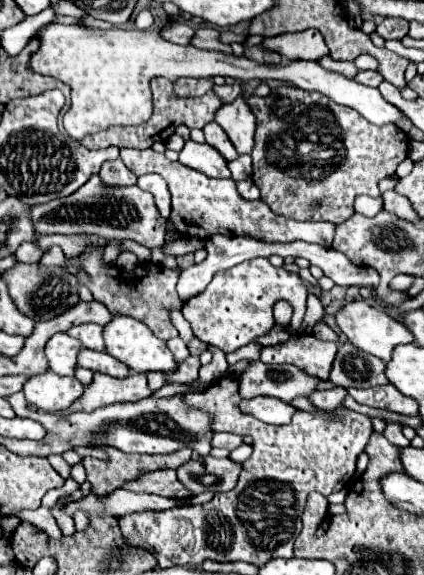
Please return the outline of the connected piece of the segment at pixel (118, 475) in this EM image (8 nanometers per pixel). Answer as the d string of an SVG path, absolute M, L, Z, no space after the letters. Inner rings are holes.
M91 445L91 449L99 449L99 451L107 453L107 459L83 457L83 465L87 469L87 479L91 483L93 493L97 493L97 495L105 495L105 493L121 487L125 481L137 479L143 473L149 473L149 471L155 471L155 469L167 469L167 467L177 469L179 465L189 461L189 457L191 457L191 449L189 447L179 449L177 453L169 453L169 455L129 455L129 453L123 453L123 451L119 451L119 449L111 447L111 445Z

